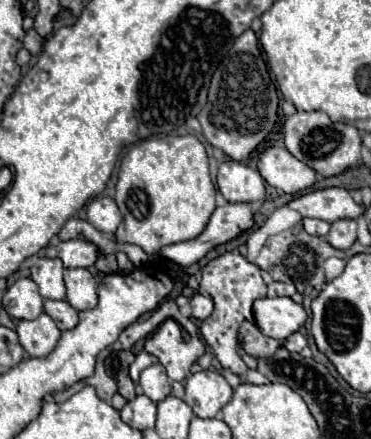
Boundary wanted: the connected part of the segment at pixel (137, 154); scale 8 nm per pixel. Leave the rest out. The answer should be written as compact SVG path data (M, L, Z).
M165 136L147 138L135 144L121 160L115 202L123 214L123 222L115 232L119 242L137 244L147 254L157 254L161 248L197 238L215 210L215 186L209 176L209 164L203 144L195 136Z

